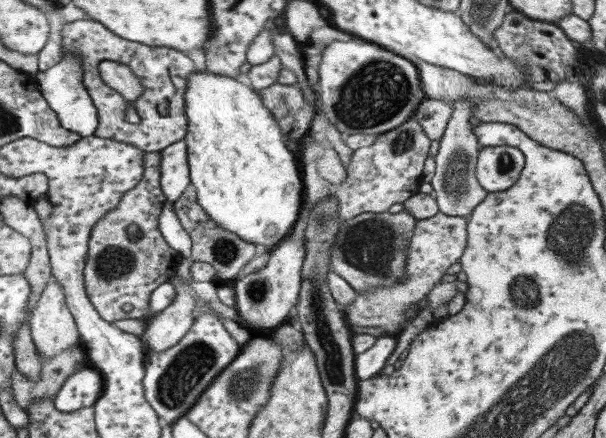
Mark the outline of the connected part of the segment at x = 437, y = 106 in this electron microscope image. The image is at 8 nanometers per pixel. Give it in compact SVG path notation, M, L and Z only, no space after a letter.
M426 98L415 112L414 119L422 124L430 139L441 140L453 116L454 107L444 101Z

